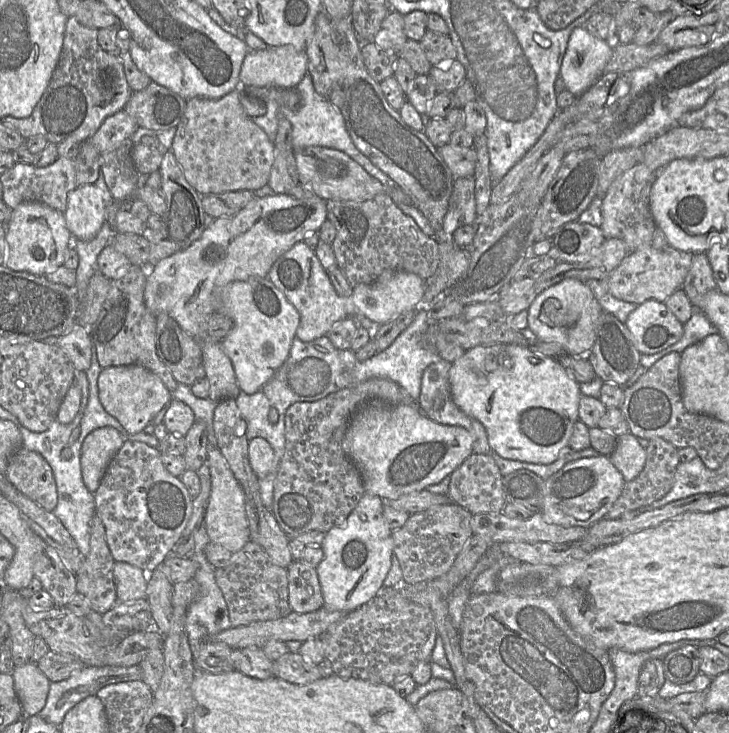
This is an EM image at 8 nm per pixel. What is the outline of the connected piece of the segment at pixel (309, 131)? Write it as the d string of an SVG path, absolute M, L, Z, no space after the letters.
M307 72L295 90L301 97L300 108L296 111L279 107L275 101L265 101L266 113L264 116L251 118L268 136L271 142L275 142L278 130L278 120L285 117L292 126L292 147L293 151L302 150L307 147L324 147L341 151L358 163L369 175L379 180L387 188L395 187L392 179L378 169L371 161L364 156L353 144L346 129L341 110L336 108L329 98L319 95L313 85L312 78Z

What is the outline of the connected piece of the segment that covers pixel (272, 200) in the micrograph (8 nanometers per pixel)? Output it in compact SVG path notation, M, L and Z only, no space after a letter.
M284 194L256 197L235 215L215 219L188 248L147 270L144 302L148 310L155 316L166 312L201 345L205 377L210 386L207 398L216 402L226 398L236 400L240 393L232 363L221 342L206 337L207 320L217 309L217 291L230 282L268 277L279 257L309 234L318 233L326 220L326 201L317 196L307 200Z

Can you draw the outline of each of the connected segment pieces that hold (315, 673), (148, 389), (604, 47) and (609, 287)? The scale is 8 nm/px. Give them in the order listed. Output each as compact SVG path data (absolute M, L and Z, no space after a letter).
M288 652L273 661L274 677L289 683L306 685L322 678L316 664L306 660L299 653Z
M139 365L102 368L97 384L102 406L119 421L128 434L142 432L157 413L172 400L171 392L160 377Z
M584 27L575 28L561 64L560 76L576 97L587 91L604 73L613 54L613 43L593 36Z
M652 244L631 251L611 274L601 281L602 286L615 298L640 305L647 300L664 302L674 291L681 288L692 263L693 253L670 245L662 249Z

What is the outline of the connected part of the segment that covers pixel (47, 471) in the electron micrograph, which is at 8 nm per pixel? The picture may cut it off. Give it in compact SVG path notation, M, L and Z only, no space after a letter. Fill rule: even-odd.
M23 447L10 458L8 480L25 496L48 512L57 505L57 489L52 469L45 458Z

